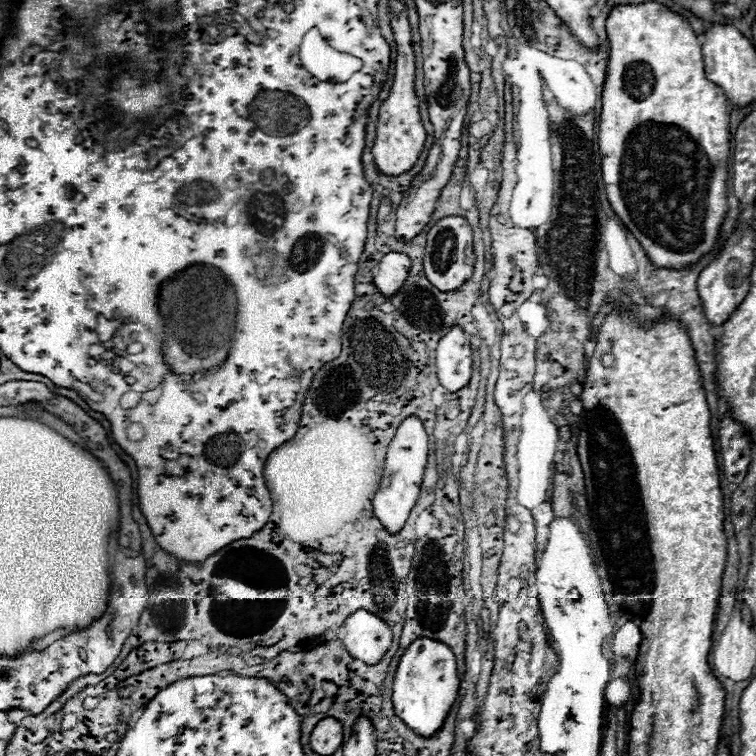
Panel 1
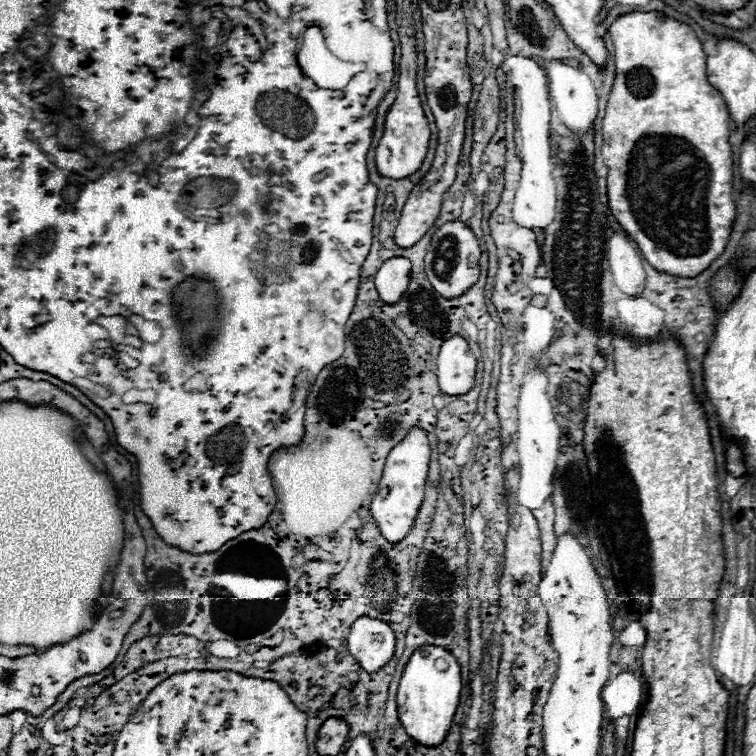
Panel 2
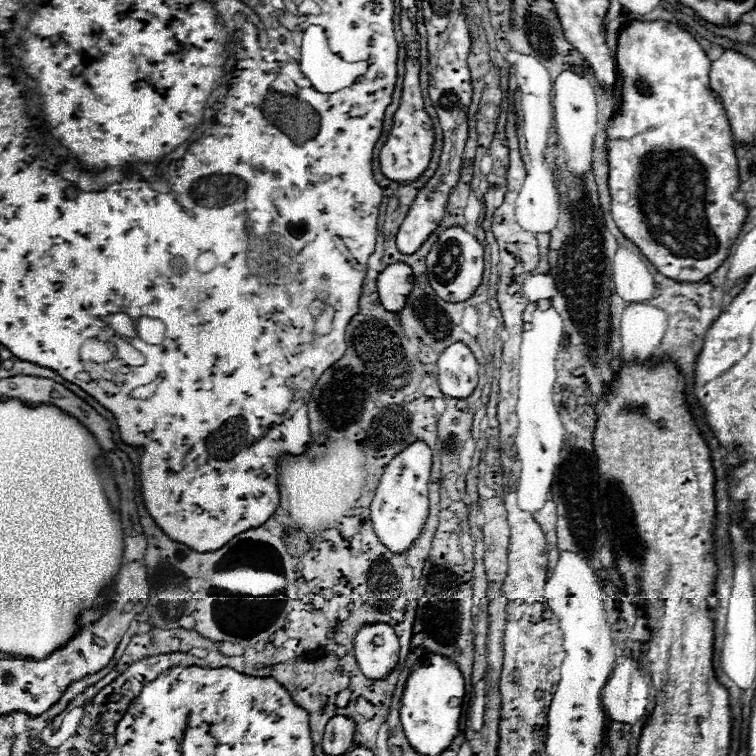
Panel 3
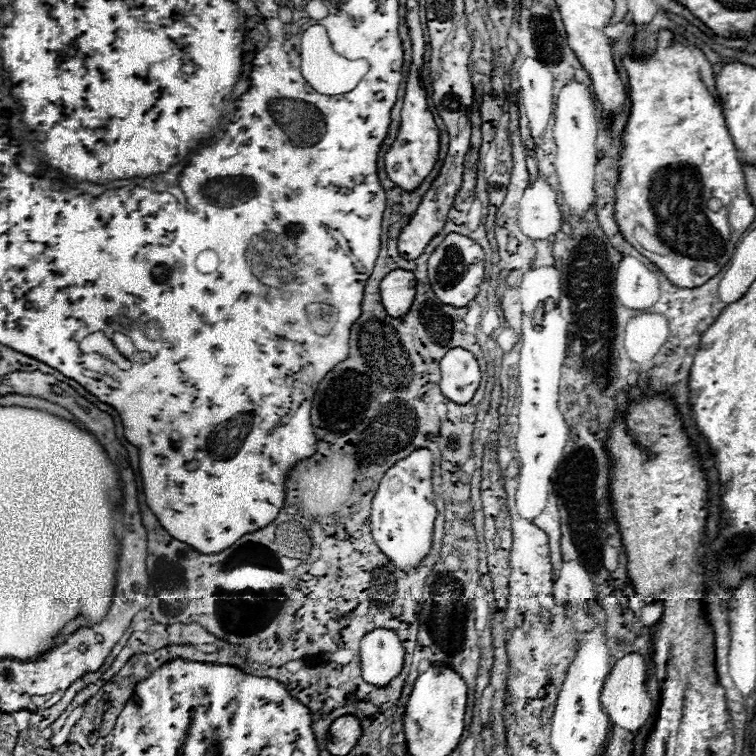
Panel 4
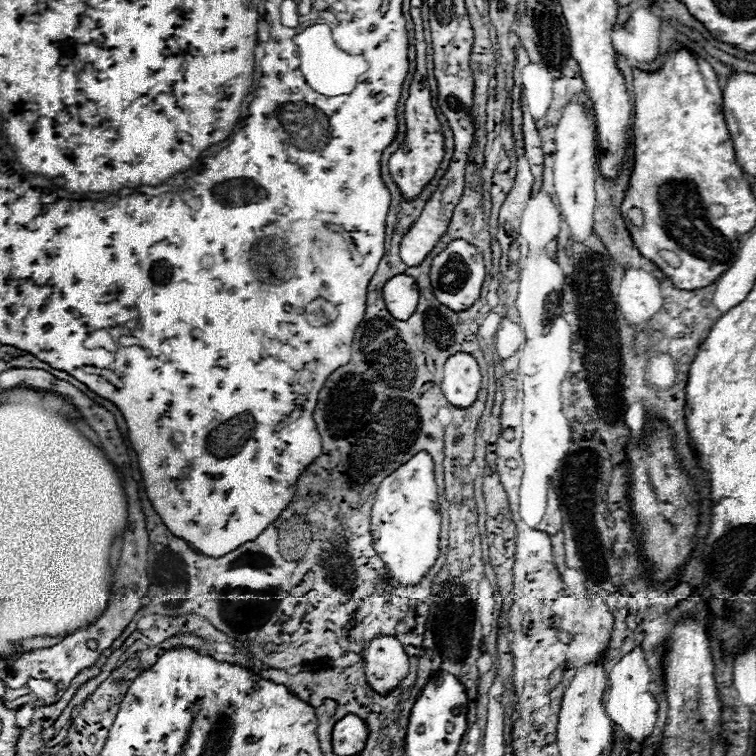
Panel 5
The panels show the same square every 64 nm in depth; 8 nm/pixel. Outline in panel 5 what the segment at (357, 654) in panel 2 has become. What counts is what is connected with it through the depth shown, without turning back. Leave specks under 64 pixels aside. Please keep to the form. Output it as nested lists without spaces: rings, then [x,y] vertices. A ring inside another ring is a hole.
[[[394,636],[372,638],[362,652],[368,684],[380,692],[390,692],[408,674],[408,654]]]

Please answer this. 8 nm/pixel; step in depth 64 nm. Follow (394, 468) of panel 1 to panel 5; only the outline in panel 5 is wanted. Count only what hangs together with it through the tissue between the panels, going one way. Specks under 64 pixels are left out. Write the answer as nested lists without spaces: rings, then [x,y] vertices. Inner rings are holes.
[[[418,452],[396,472],[386,476],[378,486],[372,504],[372,538],[374,548],[386,562],[392,578],[402,586],[416,584],[438,556],[440,514],[438,514],[438,490],[434,482],[434,462],[428,452]]]

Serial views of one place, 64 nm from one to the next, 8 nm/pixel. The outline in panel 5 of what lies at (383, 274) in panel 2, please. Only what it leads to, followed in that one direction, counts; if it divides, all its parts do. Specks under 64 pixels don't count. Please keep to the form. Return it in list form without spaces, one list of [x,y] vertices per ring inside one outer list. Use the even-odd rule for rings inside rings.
[[[396,274],[382,288],[382,298],[388,312],[398,320],[408,320],[418,304],[418,286],[412,276]]]

